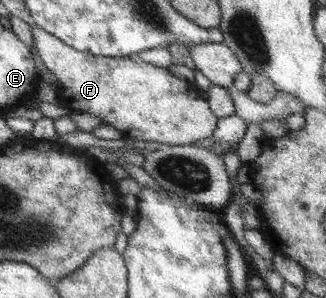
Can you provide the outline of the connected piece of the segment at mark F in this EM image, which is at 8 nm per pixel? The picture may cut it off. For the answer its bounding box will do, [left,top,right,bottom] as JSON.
[32,26,218,145]

